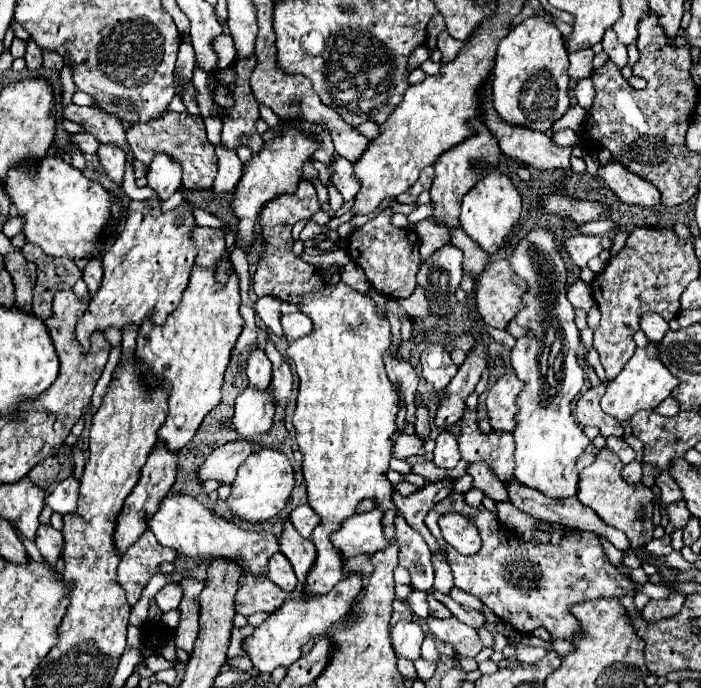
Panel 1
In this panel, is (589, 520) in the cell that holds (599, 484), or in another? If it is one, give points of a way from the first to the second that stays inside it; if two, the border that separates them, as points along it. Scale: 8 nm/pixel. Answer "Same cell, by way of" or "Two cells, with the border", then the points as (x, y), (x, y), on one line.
Two cells, with the border (576, 496), (584, 506), (594, 510), (608, 526), (624, 532), (631, 549)

